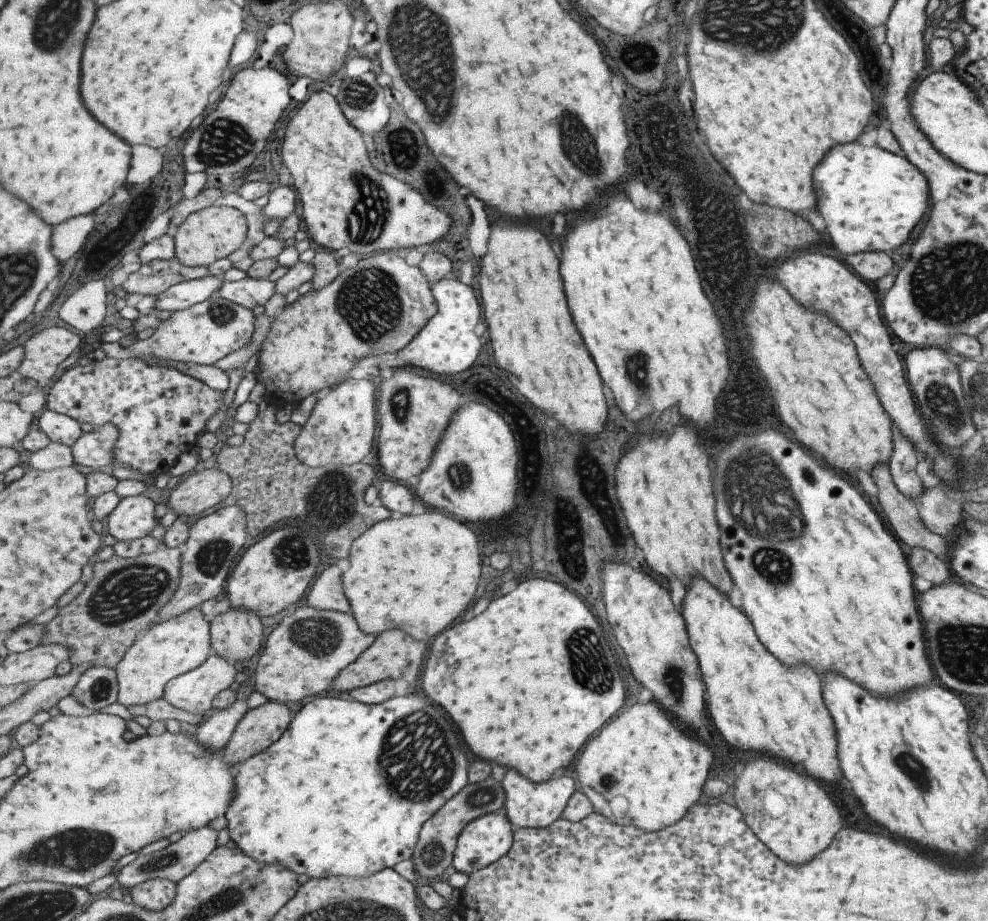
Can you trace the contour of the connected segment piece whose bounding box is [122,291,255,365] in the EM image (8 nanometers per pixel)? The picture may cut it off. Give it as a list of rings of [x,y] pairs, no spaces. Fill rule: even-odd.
[[[219,291],[191,308],[174,312],[144,340],[122,350],[123,356],[154,357],[163,361],[185,364],[217,364],[227,354],[244,348],[255,332],[255,314],[249,307],[226,299]]]

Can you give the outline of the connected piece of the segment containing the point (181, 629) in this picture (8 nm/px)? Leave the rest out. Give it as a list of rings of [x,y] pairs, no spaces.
[[[195,607],[183,615],[151,625],[137,637],[116,668],[120,684],[118,703],[128,708],[163,699],[165,687],[173,679],[199,668],[213,654],[212,625],[203,615]]]

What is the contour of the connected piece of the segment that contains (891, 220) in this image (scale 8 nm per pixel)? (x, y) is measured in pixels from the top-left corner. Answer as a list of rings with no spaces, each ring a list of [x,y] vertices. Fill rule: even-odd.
[[[857,141],[843,143],[827,152],[825,160],[813,170],[816,212],[827,225],[824,240],[845,256],[869,251],[891,252],[899,248],[921,220],[929,198],[928,180],[904,156],[887,152],[877,145],[862,146]]]

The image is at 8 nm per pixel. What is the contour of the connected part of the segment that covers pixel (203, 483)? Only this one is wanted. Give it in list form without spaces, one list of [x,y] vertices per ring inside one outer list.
[[[215,468],[196,472],[177,484],[166,504],[179,517],[202,517],[232,494],[233,481],[228,473]]]

